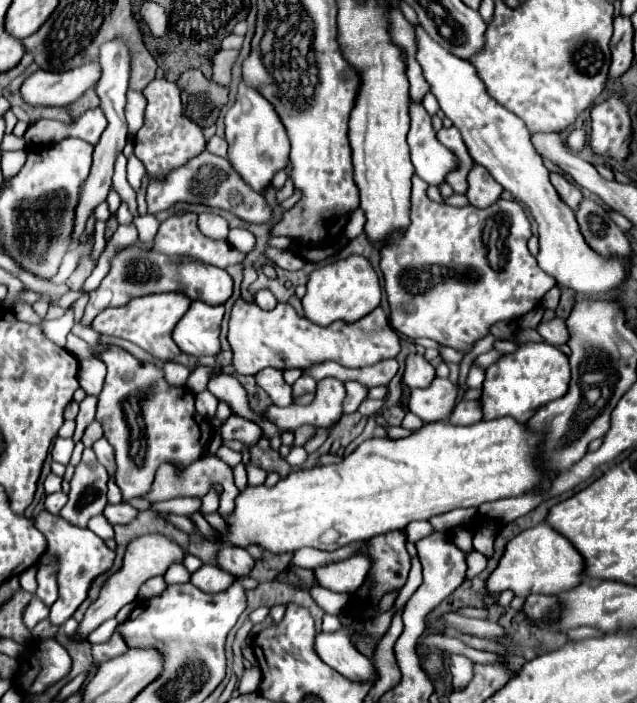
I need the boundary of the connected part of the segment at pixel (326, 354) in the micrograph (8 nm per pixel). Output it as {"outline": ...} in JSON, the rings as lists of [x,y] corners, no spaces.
{"outline":[[[238,299],[234,303],[232,315],[230,315],[230,345],[232,345],[232,367],[236,373],[242,375],[256,375],[260,369],[264,367],[276,367],[276,369],[304,369],[312,363],[320,363],[320,361],[336,361],[344,367],[368,367],[372,363],[378,363],[382,359],[388,357],[396,357],[400,352],[400,338],[395,331],[390,329],[388,325],[388,316],[381,307],[374,309],[372,313],[364,315],[360,321],[356,323],[346,323],[346,321],[334,321],[328,327],[318,327],[316,323],[312,323],[306,317],[300,317],[292,305],[288,303],[278,303],[276,309],[272,311],[264,311],[258,305],[250,305],[242,299]]]}

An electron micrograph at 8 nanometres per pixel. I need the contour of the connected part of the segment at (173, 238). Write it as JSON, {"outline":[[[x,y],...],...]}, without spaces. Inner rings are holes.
{"outline":[[[186,213],[182,217],[170,217],[166,219],[156,237],[154,237],[154,245],[152,249],[156,249],[158,253],[164,253],[168,257],[190,257],[190,259],[198,259],[198,261],[206,261],[214,267],[228,267],[228,265],[236,265],[236,263],[242,263],[244,261],[244,253],[240,253],[236,247],[232,247],[228,241],[216,241],[216,239],[210,239],[206,237],[198,225],[198,215],[196,213]]]}

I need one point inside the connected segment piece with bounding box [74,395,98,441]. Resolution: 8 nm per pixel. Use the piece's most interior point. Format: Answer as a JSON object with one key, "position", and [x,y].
{"position":[87,414]}

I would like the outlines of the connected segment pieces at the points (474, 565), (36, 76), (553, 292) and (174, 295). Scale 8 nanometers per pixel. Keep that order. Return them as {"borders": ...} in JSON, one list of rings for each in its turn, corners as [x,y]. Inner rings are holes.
{"borders":[[[[472,551],[470,555],[468,555],[468,579],[472,579],[474,575],[478,575],[480,571],[484,571],[484,567],[486,567],[486,563],[488,563],[488,559],[486,559],[486,555],[484,553],[480,553],[480,551]]],[[[88,63],[66,73],[36,71],[28,75],[20,87],[20,95],[34,107],[64,107],[78,99],[100,79],[100,65]]],[[[555,285],[550,291],[548,291],[542,299],[542,303],[548,309],[555,310],[558,306],[560,300],[560,290],[557,285]]],[[[178,291],[152,293],[152,295],[132,299],[124,307],[104,309],[104,313],[100,313],[92,321],[92,329],[102,335],[112,335],[112,337],[132,341],[138,347],[142,347],[144,351],[148,351],[158,361],[174,361],[180,355],[180,349],[172,341],[172,329],[176,327],[176,321],[180,321],[180,317],[184,317],[184,313],[188,311],[188,305],[192,305],[192,299]]]]}

